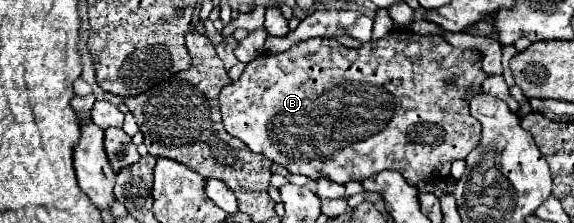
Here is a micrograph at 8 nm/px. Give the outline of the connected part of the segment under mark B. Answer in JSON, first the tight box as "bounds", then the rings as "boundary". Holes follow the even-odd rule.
{"bounds":[219,31,487,185],"boundary":[[[397,31],[397,33],[387,33],[383,39],[377,41],[377,47],[371,49],[369,43],[365,43],[361,49],[349,49],[343,47],[337,39],[305,39],[287,49],[285,53],[263,53],[255,61],[247,63],[243,75],[239,77],[237,83],[231,83],[221,89],[219,95],[219,105],[223,113],[223,125],[229,131],[229,135],[241,139],[251,151],[265,155],[269,161],[283,165],[289,173],[293,175],[305,175],[309,179],[331,179],[335,183],[347,183],[351,179],[355,181],[365,181],[373,175],[377,175],[383,169],[399,171],[409,185],[417,185],[419,181],[437,181],[449,177],[451,163],[457,159],[465,159],[477,145],[481,137],[481,123],[471,117],[469,113],[469,99],[477,93],[481,93],[481,83],[487,77],[487,73],[481,69],[481,61],[475,49],[457,49],[449,45],[443,37],[439,35],[415,35],[411,31]],[[471,59],[471,65],[461,65],[463,61]],[[445,79],[455,79],[455,85],[447,85]],[[469,85],[475,85],[475,93],[467,95]]]}

